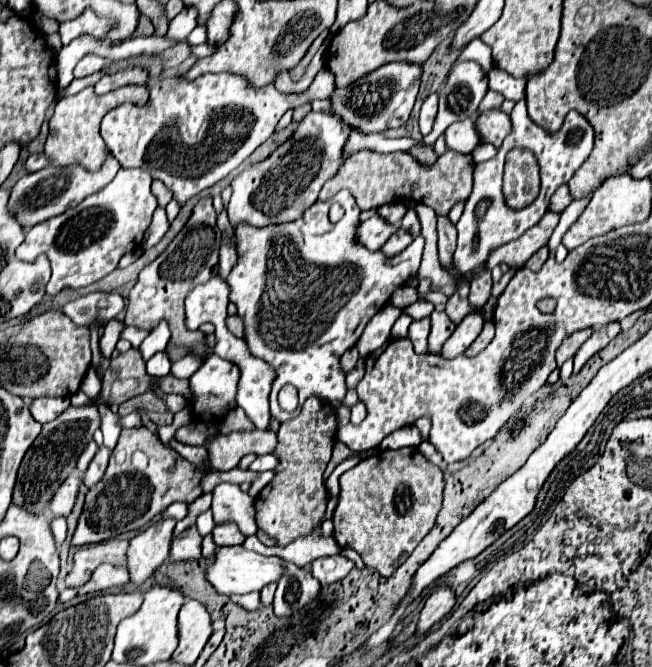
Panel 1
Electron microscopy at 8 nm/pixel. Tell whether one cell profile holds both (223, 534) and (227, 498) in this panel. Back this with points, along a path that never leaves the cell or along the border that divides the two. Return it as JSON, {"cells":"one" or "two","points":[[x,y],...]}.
{"cells":"two","points":[[216,524],[236,523],[241,533],[246,536]]}

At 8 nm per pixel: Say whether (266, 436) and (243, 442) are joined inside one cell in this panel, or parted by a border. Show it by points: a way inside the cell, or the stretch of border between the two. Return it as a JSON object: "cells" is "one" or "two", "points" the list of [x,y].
{"cells":"one","points":[[254,438]]}

